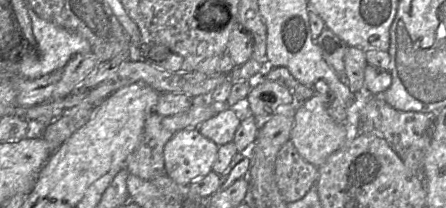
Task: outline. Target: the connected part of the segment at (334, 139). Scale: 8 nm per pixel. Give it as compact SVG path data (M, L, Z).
M315 94L305 102L297 103L293 127L290 132L290 141L303 159L315 167L322 166L327 158L339 150L348 141L348 131L344 124L335 122L328 111L326 99Z

